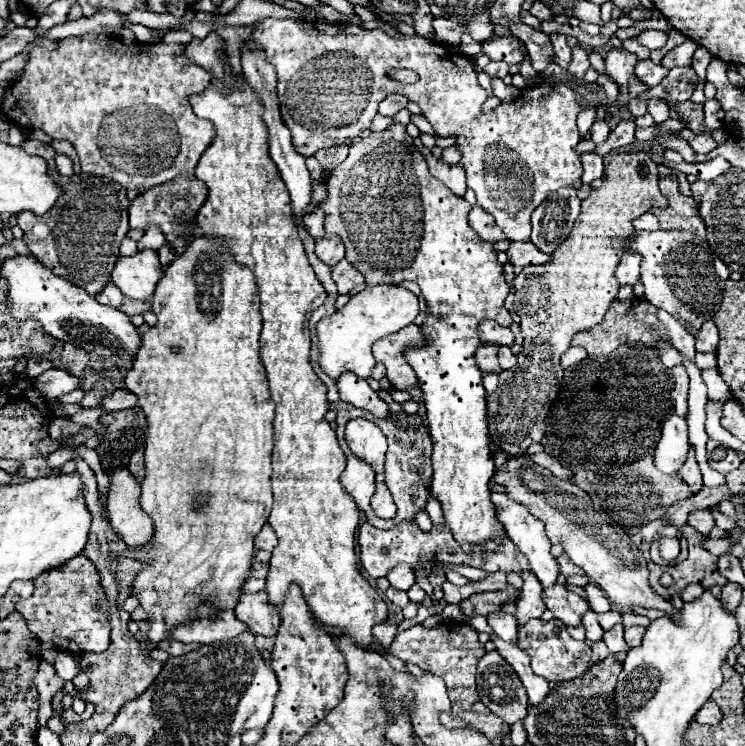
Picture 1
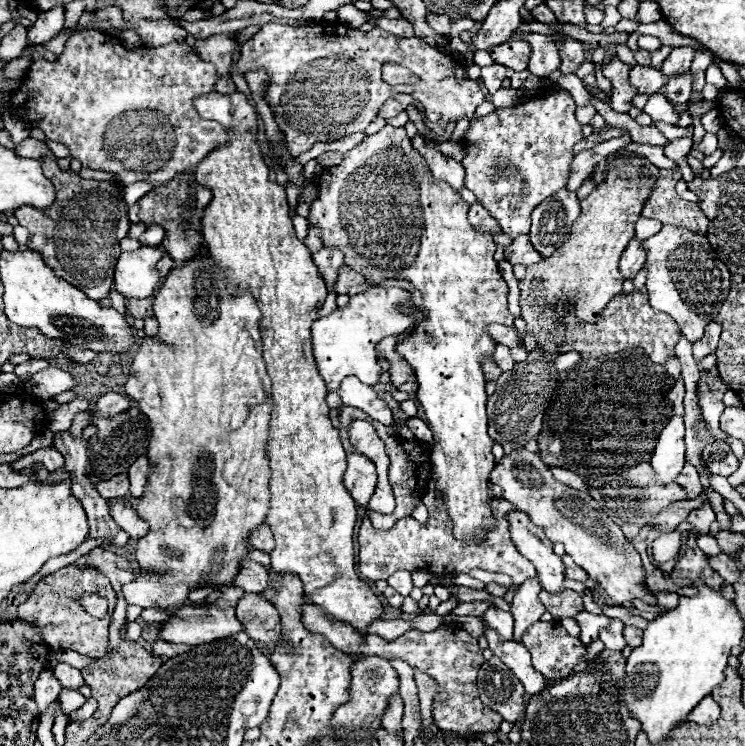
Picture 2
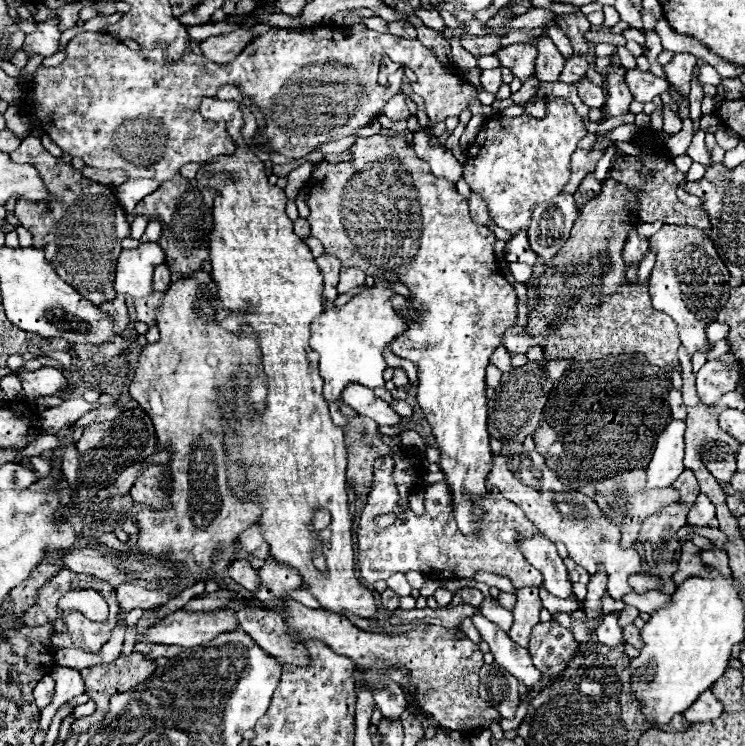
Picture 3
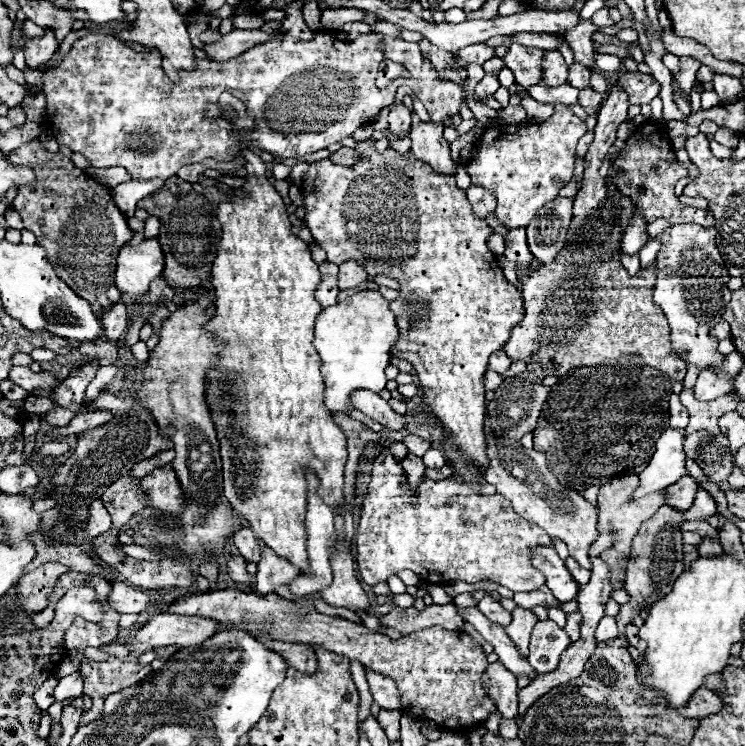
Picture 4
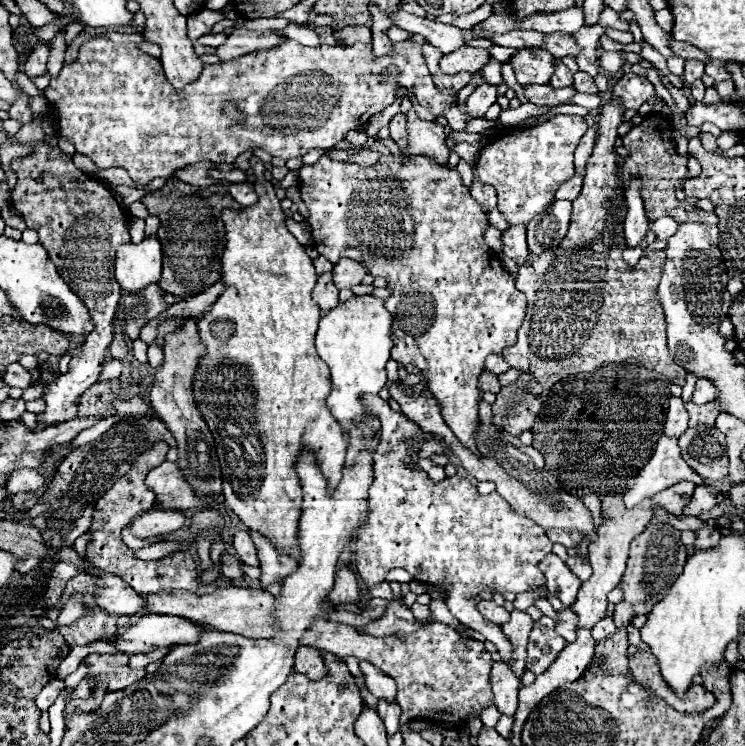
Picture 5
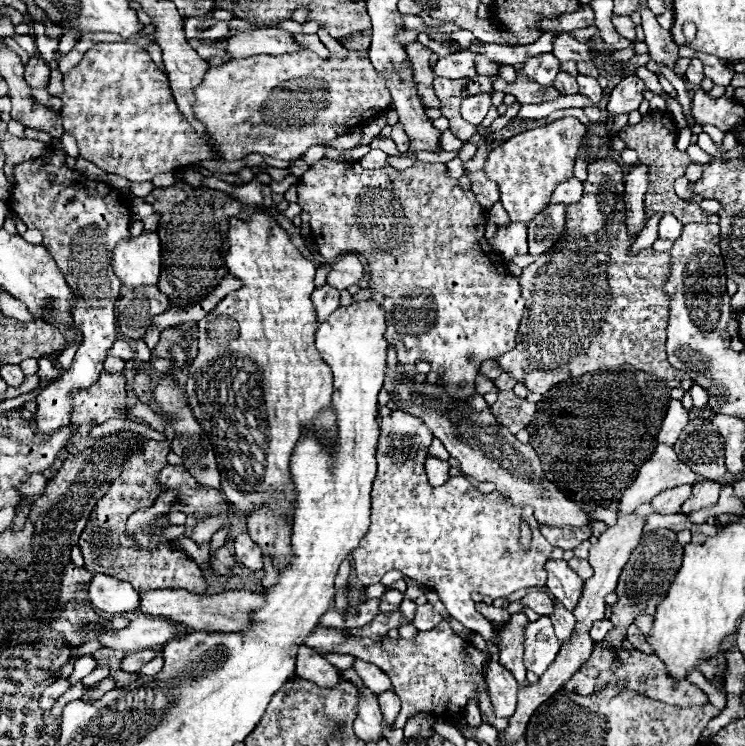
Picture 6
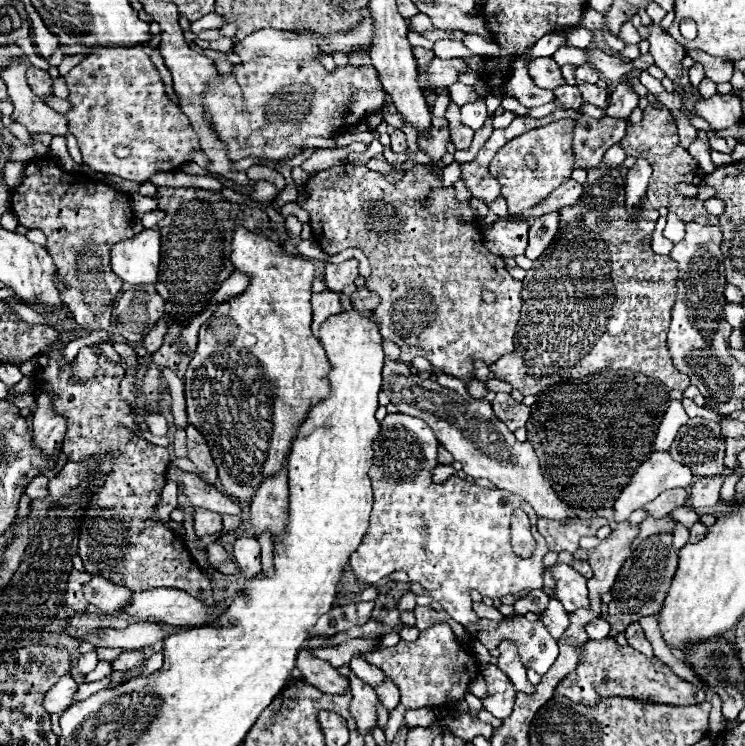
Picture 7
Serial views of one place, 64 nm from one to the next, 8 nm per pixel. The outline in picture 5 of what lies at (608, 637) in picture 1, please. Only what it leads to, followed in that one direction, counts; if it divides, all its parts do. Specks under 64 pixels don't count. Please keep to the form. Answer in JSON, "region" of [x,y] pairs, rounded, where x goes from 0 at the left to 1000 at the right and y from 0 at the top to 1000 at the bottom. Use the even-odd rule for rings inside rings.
{"region":[[[813,826],[808,834],[800,834],[800,839],[795,842],[795,855],[803,861],[803,858],[811,858],[816,853],[821,853],[827,847],[827,839],[821,834],[819,826]]]}

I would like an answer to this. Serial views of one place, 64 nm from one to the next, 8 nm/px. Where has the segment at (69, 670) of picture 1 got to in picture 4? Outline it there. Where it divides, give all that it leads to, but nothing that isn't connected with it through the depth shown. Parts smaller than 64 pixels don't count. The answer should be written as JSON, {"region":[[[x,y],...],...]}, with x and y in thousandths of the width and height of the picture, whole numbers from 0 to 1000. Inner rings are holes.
{"region":[[[99,901],[94,906],[81,909],[75,925],[72,925],[72,936],[75,941],[86,941],[94,933],[107,933],[110,930],[110,906],[107,901]]]}

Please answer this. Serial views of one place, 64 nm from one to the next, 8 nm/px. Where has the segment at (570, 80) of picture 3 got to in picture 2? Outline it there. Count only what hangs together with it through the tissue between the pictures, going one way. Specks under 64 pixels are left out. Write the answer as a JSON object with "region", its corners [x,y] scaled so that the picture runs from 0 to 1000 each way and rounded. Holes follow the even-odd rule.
{"region":[[[760,51],[754,59],[749,59],[749,64],[752,64],[752,75],[754,75],[752,97],[754,99],[773,99],[773,94],[779,91],[779,86],[787,78],[784,64],[781,64],[781,56],[773,56],[773,54]]]}

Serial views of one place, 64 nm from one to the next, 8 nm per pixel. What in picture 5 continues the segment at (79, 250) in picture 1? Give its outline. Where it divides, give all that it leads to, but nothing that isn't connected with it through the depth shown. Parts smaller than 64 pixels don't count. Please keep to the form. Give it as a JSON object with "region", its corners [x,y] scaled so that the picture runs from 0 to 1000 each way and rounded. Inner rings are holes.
{"region":[[[46,190],[46,204],[35,212],[19,214],[13,225],[24,239],[19,263],[13,263],[13,276],[32,292],[38,306],[51,311],[54,327],[64,335],[67,349],[75,354],[89,381],[110,399],[126,432],[123,445],[115,448],[110,469],[99,475],[94,496],[81,501],[59,523],[56,536],[62,539],[62,550],[51,563],[62,574],[99,560],[105,534],[132,512],[137,499],[140,475],[153,450],[150,429],[161,402],[161,383],[153,373],[153,343],[161,327],[174,324],[172,284],[156,271],[148,252],[107,231],[97,220],[97,209],[81,204],[78,196]]]}

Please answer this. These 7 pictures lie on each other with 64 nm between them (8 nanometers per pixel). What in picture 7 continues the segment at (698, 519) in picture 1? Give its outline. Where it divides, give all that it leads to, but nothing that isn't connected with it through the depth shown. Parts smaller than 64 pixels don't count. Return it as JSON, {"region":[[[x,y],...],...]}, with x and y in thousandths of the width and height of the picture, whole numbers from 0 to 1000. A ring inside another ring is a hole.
{"region":[[[956,638],[956,641],[937,641],[929,649],[929,662],[923,681],[950,681],[961,678],[966,670],[966,651],[972,646],[972,638]]]}

